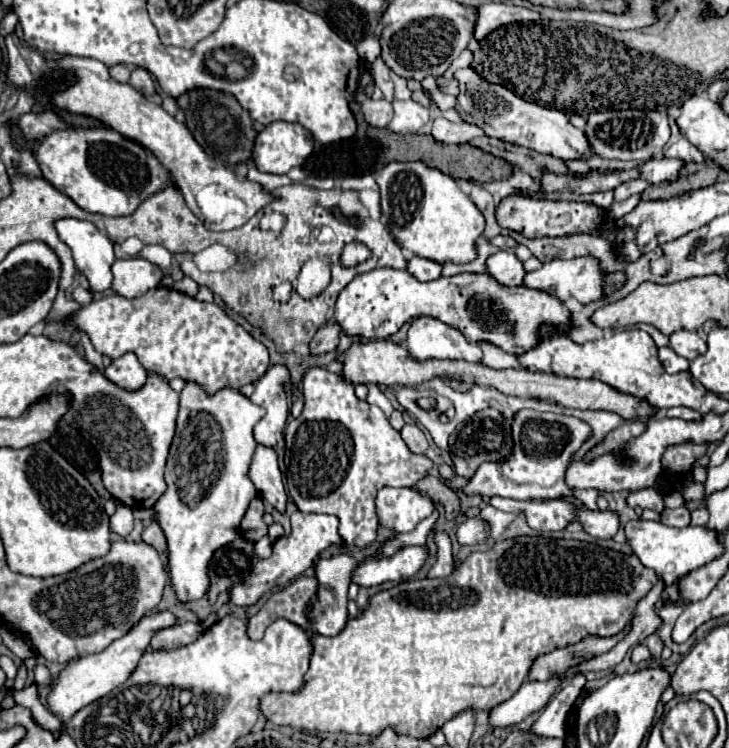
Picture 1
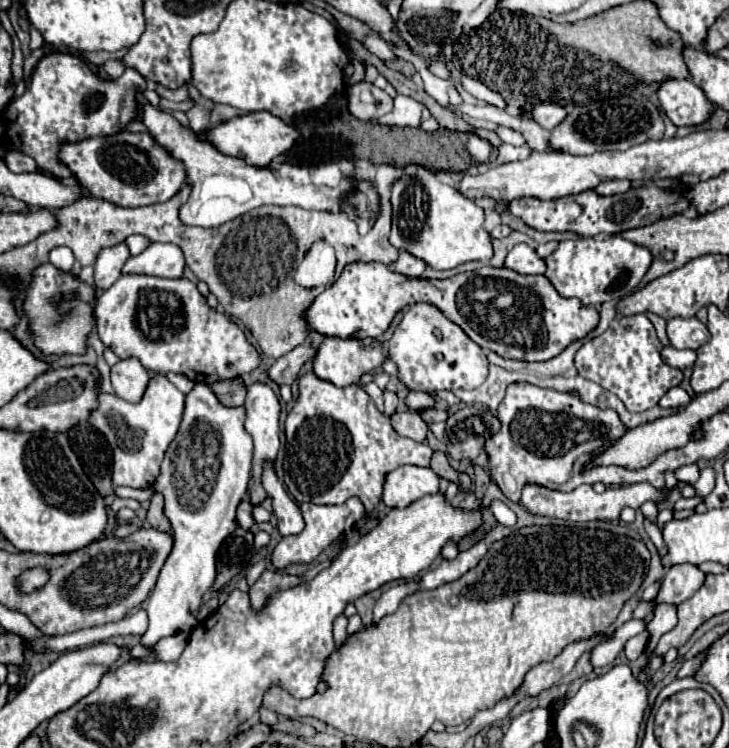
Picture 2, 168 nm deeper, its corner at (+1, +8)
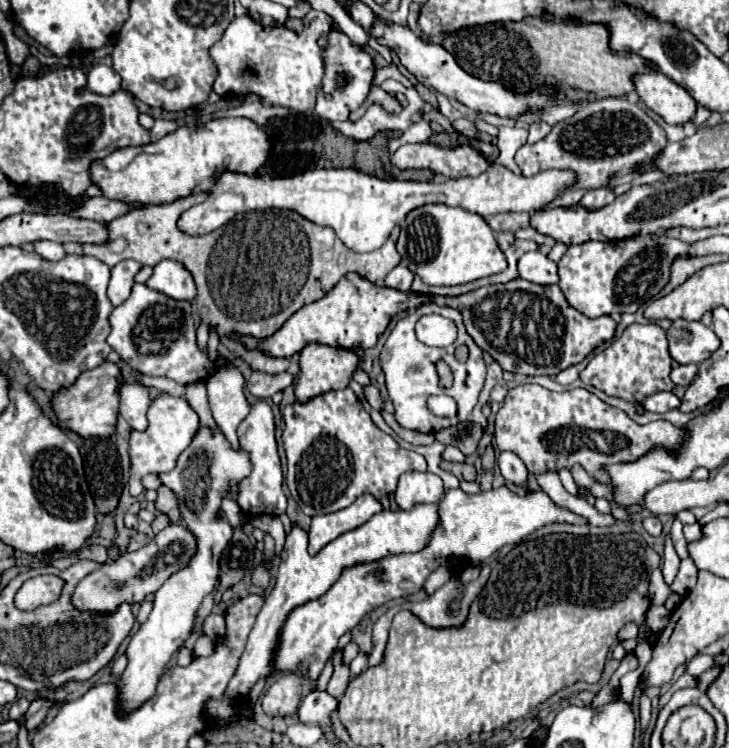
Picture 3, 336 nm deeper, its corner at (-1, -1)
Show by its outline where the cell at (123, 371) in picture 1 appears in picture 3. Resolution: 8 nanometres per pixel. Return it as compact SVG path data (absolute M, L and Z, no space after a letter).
M126 383L120 389L120 415L130 423L130 427L134 431L146 431L148 407L150 407L148 387Z

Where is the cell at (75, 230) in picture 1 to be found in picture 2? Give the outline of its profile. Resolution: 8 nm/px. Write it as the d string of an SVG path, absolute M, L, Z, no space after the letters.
M124 242L110 246L110 248L102 248L98 252L96 264L94 264L94 282L98 290L110 288L120 278L122 264L128 260L128 256L130 252Z

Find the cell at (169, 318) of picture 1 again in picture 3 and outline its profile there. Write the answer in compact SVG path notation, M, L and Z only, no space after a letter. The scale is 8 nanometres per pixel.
M136 283L130 297L114 307L110 325L108 345L122 361L140 373L168 377L180 385L208 379L210 359L206 351L200 351L196 345L196 329L188 301L172 301L172 297L164 297L164 293L156 293L154 289Z

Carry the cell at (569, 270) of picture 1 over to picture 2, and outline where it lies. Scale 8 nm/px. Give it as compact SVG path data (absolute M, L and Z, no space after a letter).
M604 236L606 240L580 238L564 240L558 248L544 258L544 276L552 282L560 296L574 296L582 304L602 304L608 300L620 300L636 290L642 276L652 264L652 254L618 236Z

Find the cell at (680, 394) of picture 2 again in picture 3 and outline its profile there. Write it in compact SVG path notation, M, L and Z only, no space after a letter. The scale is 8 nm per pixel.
M654 393L642 401L642 407L654 413L666 413L668 409L676 409L678 405L680 405L680 399L674 393Z

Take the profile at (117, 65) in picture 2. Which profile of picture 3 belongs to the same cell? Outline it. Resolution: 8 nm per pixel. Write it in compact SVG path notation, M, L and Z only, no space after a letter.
M94 65L86 73L84 89L98 95L112 95L120 89L120 75L110 65Z

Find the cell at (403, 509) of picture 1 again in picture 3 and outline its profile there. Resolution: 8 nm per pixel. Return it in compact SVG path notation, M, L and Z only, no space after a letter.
M410 471L400 477L398 489L396 489L396 503L402 509L410 509L418 503L432 503L440 501L444 493L442 479L430 471Z

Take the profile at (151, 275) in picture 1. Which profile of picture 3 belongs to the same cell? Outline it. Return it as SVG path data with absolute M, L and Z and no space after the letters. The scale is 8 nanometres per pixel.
M160 261L146 285L176 301L192 301L196 297L192 275L182 265L176 265L176 261Z

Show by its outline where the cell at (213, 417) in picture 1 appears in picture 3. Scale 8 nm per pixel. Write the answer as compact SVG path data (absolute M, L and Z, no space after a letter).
M200 427L200 433L194 437L192 445L180 455L176 469L172 469L170 473L162 473L162 475L144 475L142 477L142 485L144 489L158 489L162 483L168 485L178 497L180 497L180 513L184 523L188 525L188 529L192 529L192 533L196 533L196 539L200 541L200 553L190 561L190 565L182 571L178 571L176 575L172 575L156 593L154 593L154 609L148 615L146 623L140 625L140 629L136 631L136 635L130 639L128 649L126 649L126 657L128 657L128 665L122 671L120 679L118 679L118 713L126 715L136 711L140 705L144 705L154 693L156 693L156 683L162 677L162 671L166 667L166 663L172 659L172 655L184 645L184 641L190 637L192 627L194 627L194 615L202 603L202 599L214 589L214 585L218 583L218 561L220 561L220 553L226 547L226 543L232 537L232 527L228 525L228 521L224 521L218 513L220 509L220 499L224 493L230 491L230 487L244 479L250 473L250 461L248 455L244 451L232 451L232 447L228 445L228 441L224 439L224 435L220 433L220 429L206 429Z

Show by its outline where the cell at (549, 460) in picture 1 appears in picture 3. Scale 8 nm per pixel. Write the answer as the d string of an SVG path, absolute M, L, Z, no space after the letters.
M534 383L510 389L504 405L496 413L494 423L498 449L514 451L532 475L558 471L562 467L570 469L578 463L600 483L608 483L608 477L600 473L602 465L636 461L636 457L642 457L656 445L664 445L666 449L674 451L686 437L682 429L664 419L638 425L622 409L606 405L588 389L568 389L554 393Z

